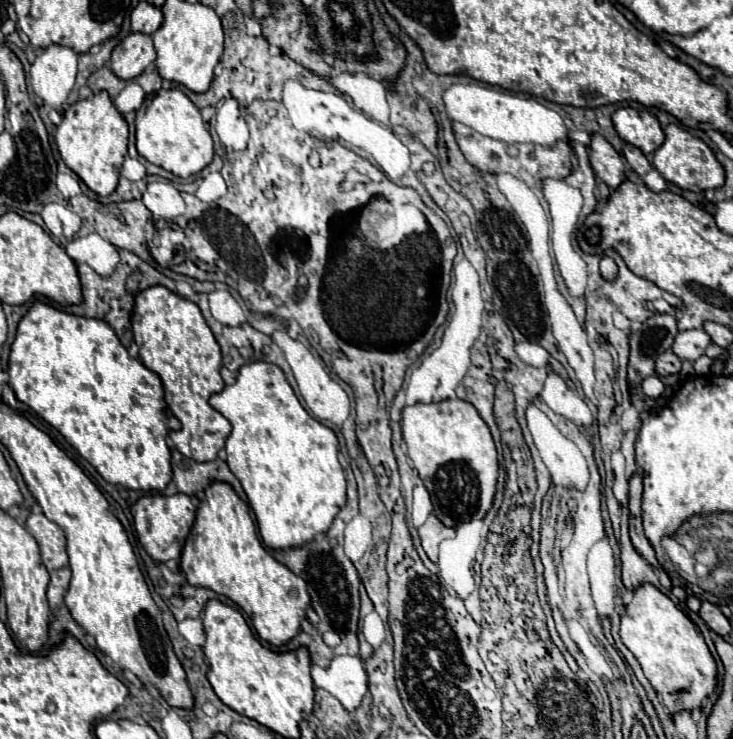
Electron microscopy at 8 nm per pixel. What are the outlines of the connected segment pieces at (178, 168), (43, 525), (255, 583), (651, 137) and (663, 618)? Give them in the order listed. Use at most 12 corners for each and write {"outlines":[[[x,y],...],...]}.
{"outlines":[[[180,90],[148,94],[136,150],[188,178],[212,162],[212,136]],[[30,514],[48,570],[68,566],[66,536],[44,514]],[[232,486],[206,490],[180,568],[272,646],[302,630],[306,582],[264,550]],[[620,108],[612,114],[614,130],[646,156],[664,132],[648,112]],[[636,588],[624,646],[670,716],[702,708],[716,662],[658,588]]]}

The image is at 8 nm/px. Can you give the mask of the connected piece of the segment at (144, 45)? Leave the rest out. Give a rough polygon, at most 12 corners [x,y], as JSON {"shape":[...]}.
{"shape":[[128,34],[112,50],[120,80],[140,76],[156,60],[152,36]]}

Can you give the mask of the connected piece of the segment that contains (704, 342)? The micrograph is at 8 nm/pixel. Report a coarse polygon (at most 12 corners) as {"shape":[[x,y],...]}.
{"shape":[[704,330],[678,332],[672,350],[694,362],[712,338]]}

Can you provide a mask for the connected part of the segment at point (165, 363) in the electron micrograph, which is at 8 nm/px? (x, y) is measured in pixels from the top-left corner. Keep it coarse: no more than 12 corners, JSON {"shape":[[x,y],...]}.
{"shape":[[164,286],[136,296],[132,332],[162,380],[170,440],[216,460],[232,428],[208,404],[222,352],[200,308]]}

